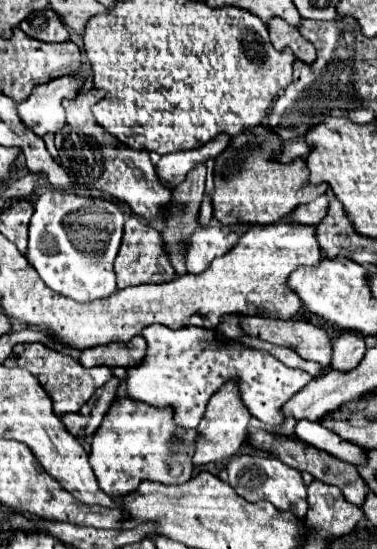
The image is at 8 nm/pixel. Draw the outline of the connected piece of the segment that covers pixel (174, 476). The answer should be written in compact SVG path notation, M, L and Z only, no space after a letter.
M119 399L119 403L111 403L103 423L93 433L89 463L95 471L99 487L111 497L121 497L135 491L143 479L179 485L193 477L195 439L199 439L195 429L187 431L175 427L175 413L169 407L157 409L149 403Z

